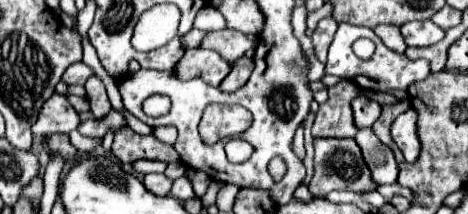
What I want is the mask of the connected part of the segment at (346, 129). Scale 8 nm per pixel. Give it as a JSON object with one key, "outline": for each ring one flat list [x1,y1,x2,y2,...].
{"outline":[[339,82,329,88,329,100,319,106,313,136,323,138,353,138,357,128,351,116,351,100,357,94,357,86,347,82]]}

